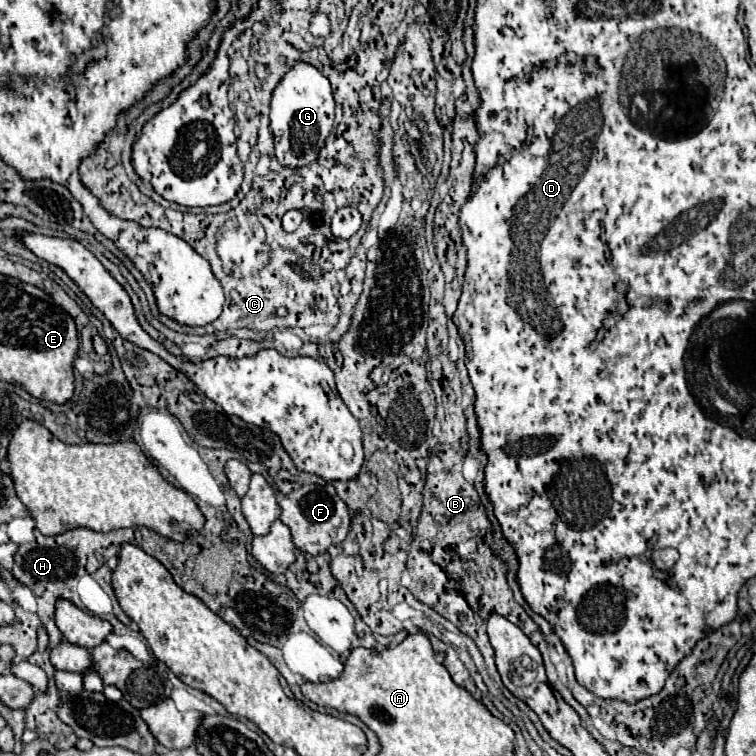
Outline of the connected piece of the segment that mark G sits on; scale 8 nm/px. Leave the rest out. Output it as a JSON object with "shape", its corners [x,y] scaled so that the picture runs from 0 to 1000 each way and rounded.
{"shape":[[[392,82],[370,106],[360,124],[357,169],[362,175],[365,209],[378,220],[405,220],[421,209],[421,201],[439,172],[442,124],[434,103],[407,82]]]}

